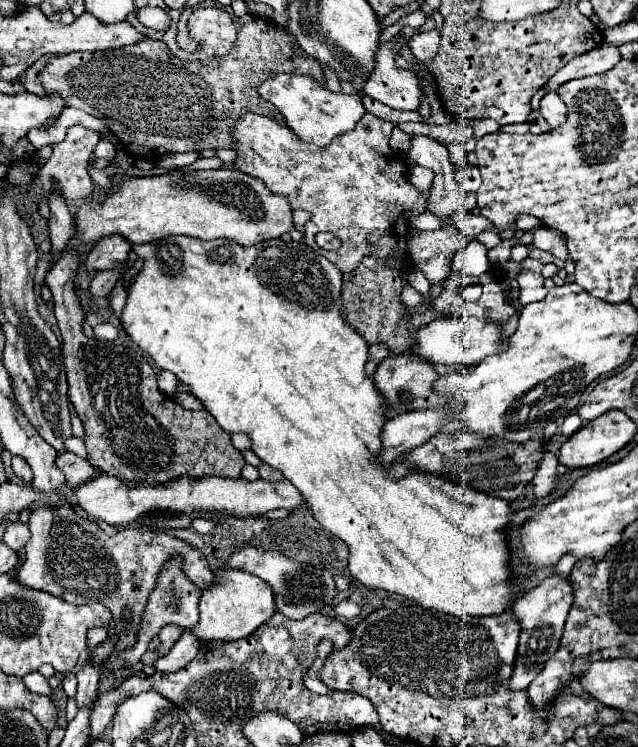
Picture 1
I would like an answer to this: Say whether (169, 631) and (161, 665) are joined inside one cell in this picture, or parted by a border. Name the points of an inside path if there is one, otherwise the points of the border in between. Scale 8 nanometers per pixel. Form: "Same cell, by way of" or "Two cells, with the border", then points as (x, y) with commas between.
Two cells, with the border (162, 655), (168, 655), (172, 651), (174, 644), (176, 644), (176, 642), (180, 639), (180, 636), (182, 636), (182, 634), (186, 630)

